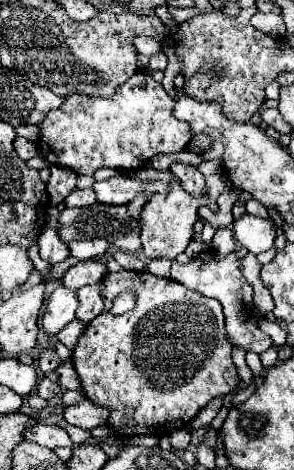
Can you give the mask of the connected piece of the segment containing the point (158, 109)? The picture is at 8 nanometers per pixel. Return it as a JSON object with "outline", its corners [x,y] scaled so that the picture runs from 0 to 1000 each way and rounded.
{"outline":[[[473,149],[418,183],[405,183],[378,209],[337,209],[337,204],[310,209],[282,200],[241,200],[221,209],[207,230],[173,234],[160,251],[133,264],[139,332],[167,349],[228,353],[235,362],[255,362],[262,370],[316,370],[337,357],[391,357],[391,362],[480,357],[514,332],[548,328],[548,323],[554,328],[616,323],[643,306],[650,298],[643,268],[636,260],[616,260],[588,247],[588,226],[595,226],[595,213],[554,191],[541,174],[514,166],[514,157],[486,149]]]}

